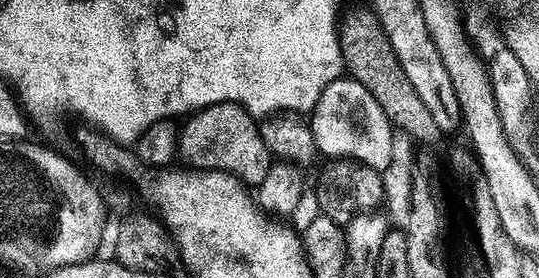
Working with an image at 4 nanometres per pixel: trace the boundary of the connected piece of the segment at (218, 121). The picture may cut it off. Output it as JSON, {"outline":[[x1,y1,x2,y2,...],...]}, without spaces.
{"outline":[[233,101,204,106,184,119,176,135,176,157,186,167,201,170,222,170,233,174,246,187,255,188,267,176,271,155,261,135,258,119,252,118,244,106]]}

